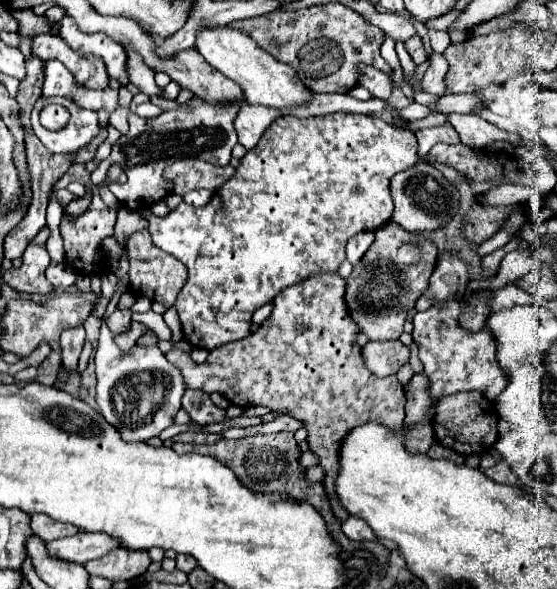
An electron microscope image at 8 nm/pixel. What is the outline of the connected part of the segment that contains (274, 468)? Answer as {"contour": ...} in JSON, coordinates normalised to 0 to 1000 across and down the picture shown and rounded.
{"contour":[[[506,732],[506,735],[492,735],[492,739],[456,739],[456,742],[438,742],[438,745],[427,745],[427,749],[406,749],[402,745],[402,749],[391,749],[384,756],[312,756],[309,762],[316,769],[323,769],[323,772],[330,772],[330,769],[363,769],[363,772],[377,772],[377,776],[399,783],[406,793],[413,793],[424,803],[427,817],[438,827],[445,827],[445,830],[452,830],[460,837],[488,837],[488,834],[499,834],[499,837],[513,837],[528,851],[549,851],[549,854],[557,854],[582,878],[585,895],[589,895],[589,905],[600,912],[603,922],[610,922],[614,935],[661,932],[682,952],[686,963],[693,963],[697,958],[700,934],[686,929],[679,919],[668,919],[668,922],[657,922],[657,919],[628,919],[614,905],[610,885],[600,878],[600,871],[592,864],[592,854],[585,847],[585,837],[582,837],[578,820],[560,820],[560,823],[546,823],[542,820],[546,796],[535,789],[539,762],[535,762],[535,752],[528,745],[528,735]]]}

